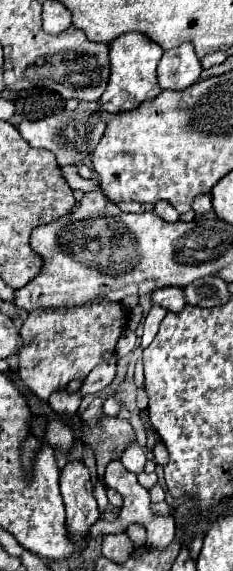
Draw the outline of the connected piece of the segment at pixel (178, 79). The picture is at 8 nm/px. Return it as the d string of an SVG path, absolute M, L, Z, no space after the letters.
M181 43L175 49L165 51L165 55L159 61L157 67L157 81L161 85L161 89L187 89L191 87L199 75L201 75L203 67L199 57L195 55L195 49L191 43Z

